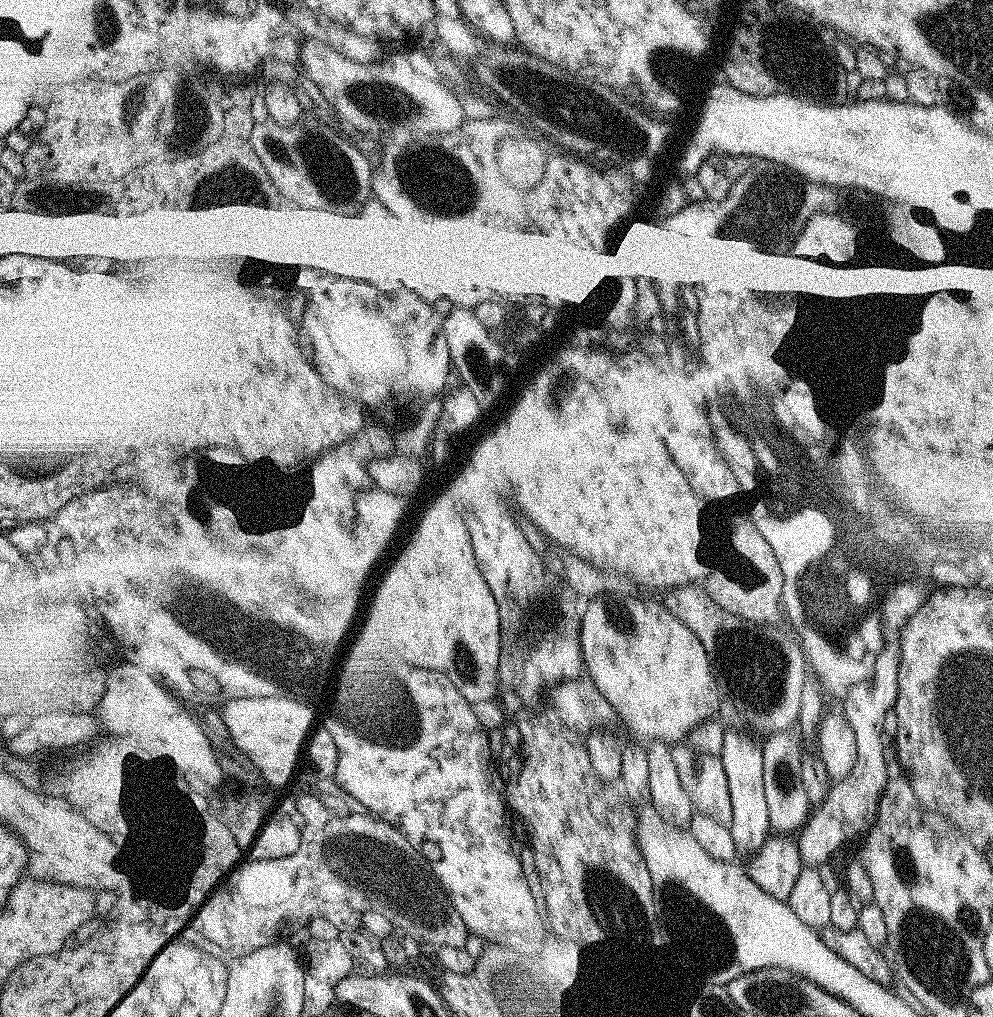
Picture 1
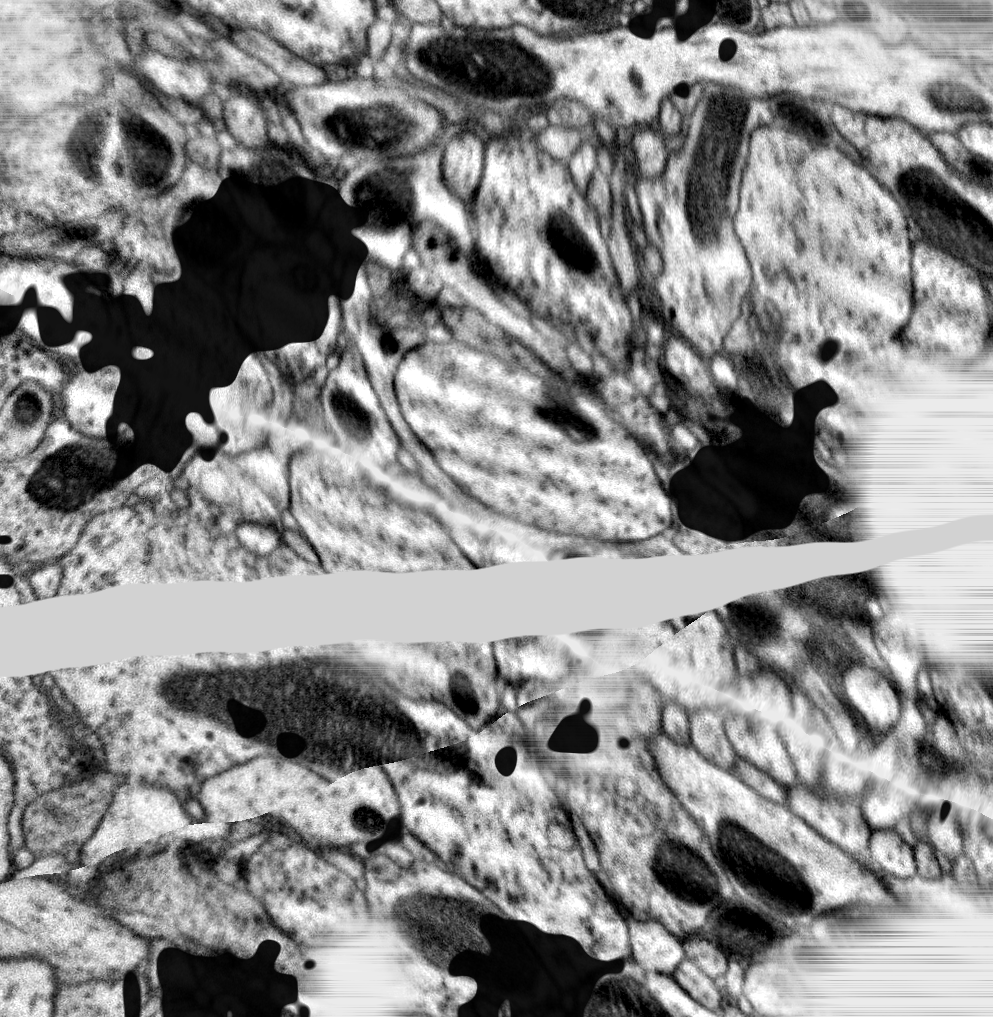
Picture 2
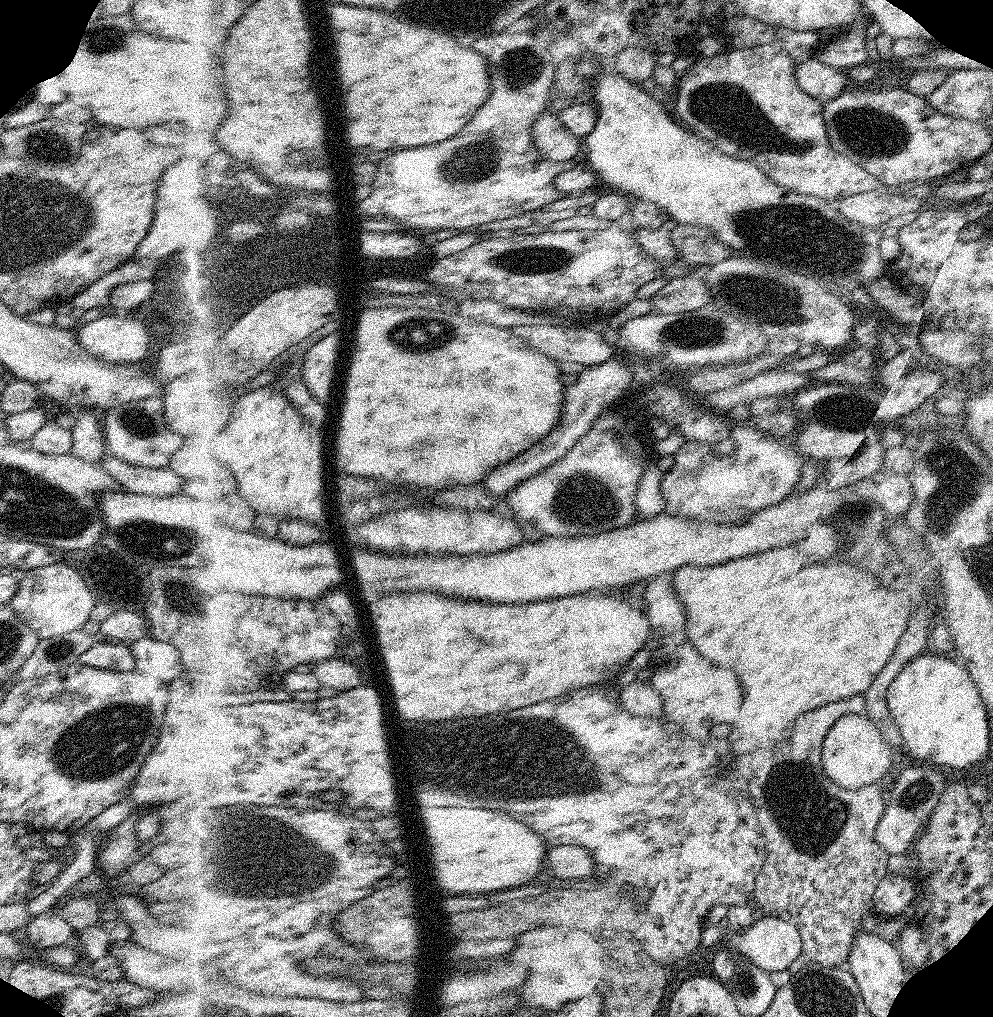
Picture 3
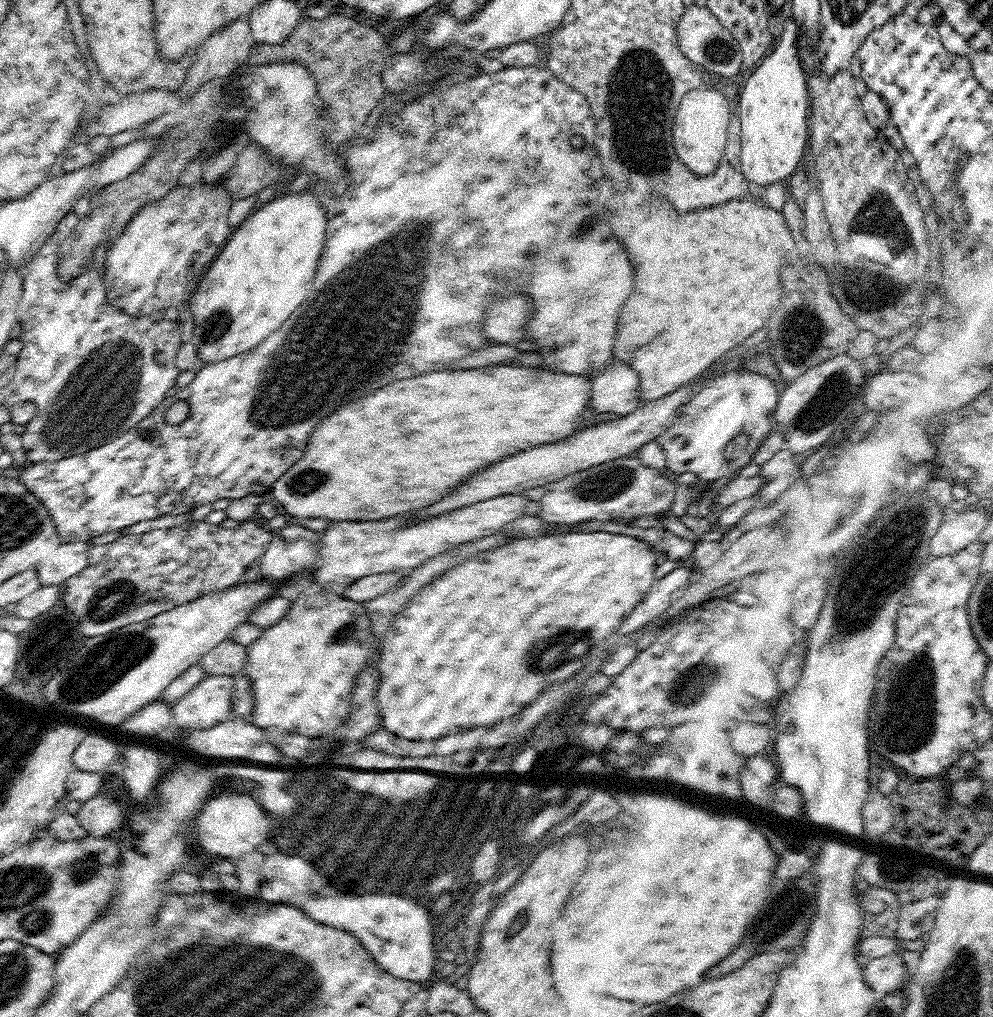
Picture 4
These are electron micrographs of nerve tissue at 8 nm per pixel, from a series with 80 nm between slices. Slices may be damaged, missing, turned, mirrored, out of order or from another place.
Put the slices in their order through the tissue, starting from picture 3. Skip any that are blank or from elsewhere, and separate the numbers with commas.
3, 4, 2, 1

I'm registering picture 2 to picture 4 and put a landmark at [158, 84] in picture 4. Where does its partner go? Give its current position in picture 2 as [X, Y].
[147, 952]

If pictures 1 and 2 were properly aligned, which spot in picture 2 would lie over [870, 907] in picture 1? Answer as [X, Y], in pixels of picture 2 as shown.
[956, 864]

